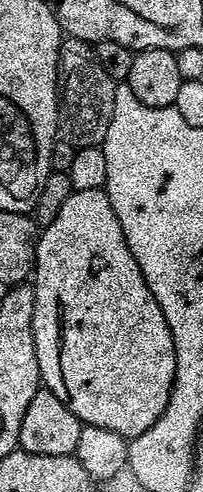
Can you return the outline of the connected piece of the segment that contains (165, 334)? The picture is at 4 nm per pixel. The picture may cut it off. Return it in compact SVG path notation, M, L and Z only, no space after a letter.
M103 188L73 190L70 198L62 202L62 210L54 214L54 222L43 225L36 241L34 287L36 293L34 294L32 329L34 330L34 350L38 358L43 387L53 392L58 398L62 398L66 407L79 418L81 425L102 426L126 438L142 434L142 430L150 430L150 426L158 422L162 410L166 410L166 402L172 393L172 383L176 377L174 338L170 334L170 326L166 326L166 314L162 314L162 306L158 306L158 298L150 294L150 286L146 286L146 278L142 278L142 270L138 270L138 262L134 262L134 254L130 254L130 246L126 246L126 234L122 234L118 214L114 214L114 206L110 206L110 198Z

